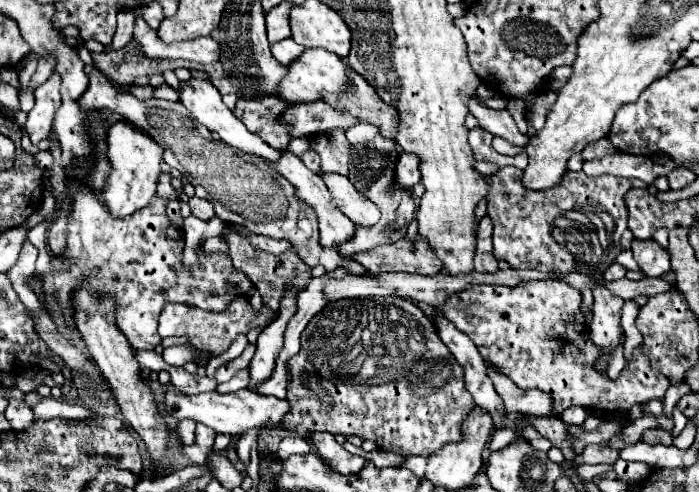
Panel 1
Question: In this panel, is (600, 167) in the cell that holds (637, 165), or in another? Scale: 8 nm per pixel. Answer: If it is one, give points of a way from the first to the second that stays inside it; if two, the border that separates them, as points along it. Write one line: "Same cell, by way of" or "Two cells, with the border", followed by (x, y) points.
Same cell, by way of (618, 165)

